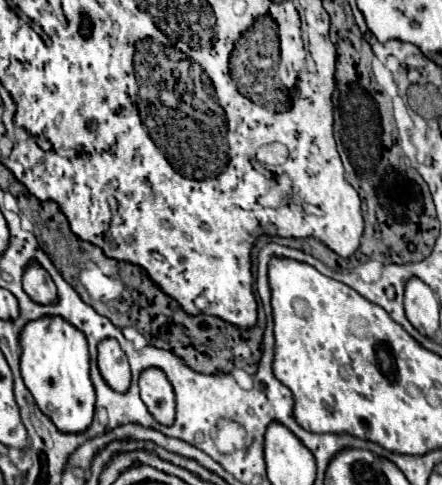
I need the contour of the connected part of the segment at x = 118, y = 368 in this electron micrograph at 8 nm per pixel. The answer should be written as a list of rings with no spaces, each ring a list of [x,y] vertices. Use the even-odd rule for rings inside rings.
[[[108,338],[98,344],[98,368],[102,378],[114,392],[126,392],[130,388],[130,366],[126,354],[120,350],[118,342]]]

